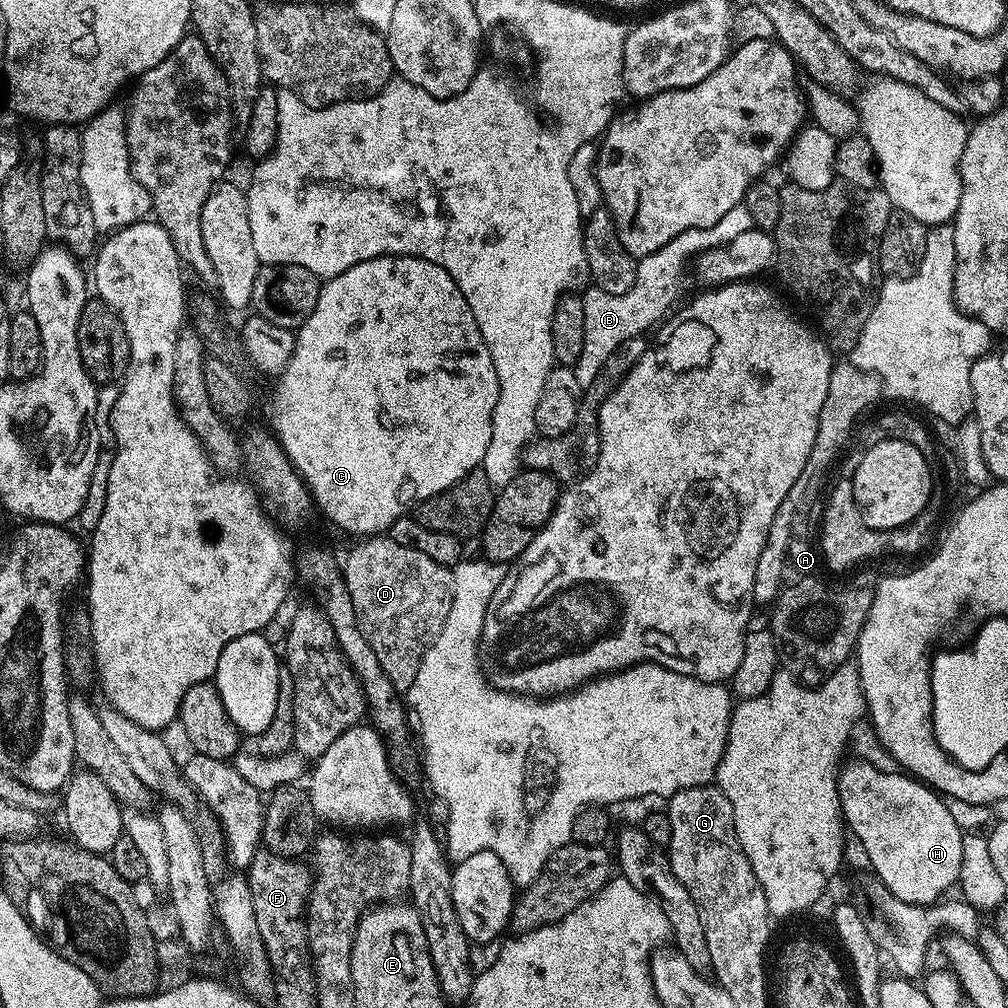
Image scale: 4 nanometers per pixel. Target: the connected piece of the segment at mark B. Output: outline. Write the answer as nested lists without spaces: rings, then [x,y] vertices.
[[[744,203],[739,204],[734,206],[734,210],[722,214],[714,227],[705,228],[699,233],[701,245],[696,240],[688,241],[689,237],[683,235],[666,242],[666,246],[654,250],[654,254],[639,257],[634,286],[630,286],[626,294],[610,294],[595,286],[585,287],[582,299],[586,310],[586,334],[582,334],[582,358],[578,358],[574,369],[581,389],[586,390],[592,385],[606,358],[610,358],[610,354],[614,354],[614,350],[618,350],[626,338],[644,336],[647,328],[655,329],[673,311],[672,303],[680,296],[680,279],[684,276],[684,267],[688,262],[690,264],[694,254],[701,249],[728,244],[738,238],[738,234],[746,234],[746,230],[753,226],[750,210],[746,210]]]

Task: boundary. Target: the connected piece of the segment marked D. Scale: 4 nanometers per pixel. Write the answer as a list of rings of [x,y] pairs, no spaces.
[[[388,534],[364,538],[357,544],[360,545],[342,560],[346,590],[354,602],[354,614],[360,629],[366,634],[366,642],[370,642],[374,654],[378,654],[378,662],[382,670],[386,670],[386,678],[390,678],[397,693],[404,694],[418,675],[418,666],[426,650],[434,642],[438,630],[442,630],[446,614],[450,614],[452,573],[446,566],[433,562],[426,554],[409,550],[407,546],[398,546],[398,542],[394,542]]]

